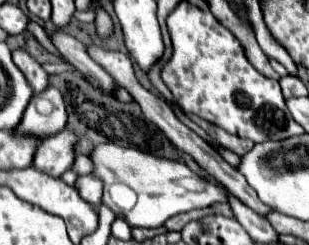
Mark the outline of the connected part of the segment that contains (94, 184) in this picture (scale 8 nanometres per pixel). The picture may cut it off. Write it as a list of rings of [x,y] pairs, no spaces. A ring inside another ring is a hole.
[[[83,175],[83,177],[77,179],[75,189],[79,191],[79,195],[81,195],[85,201],[89,201],[89,203],[93,203],[93,205],[99,205],[99,203],[101,203],[103,183],[101,183],[99,177],[95,177],[95,175]]]

